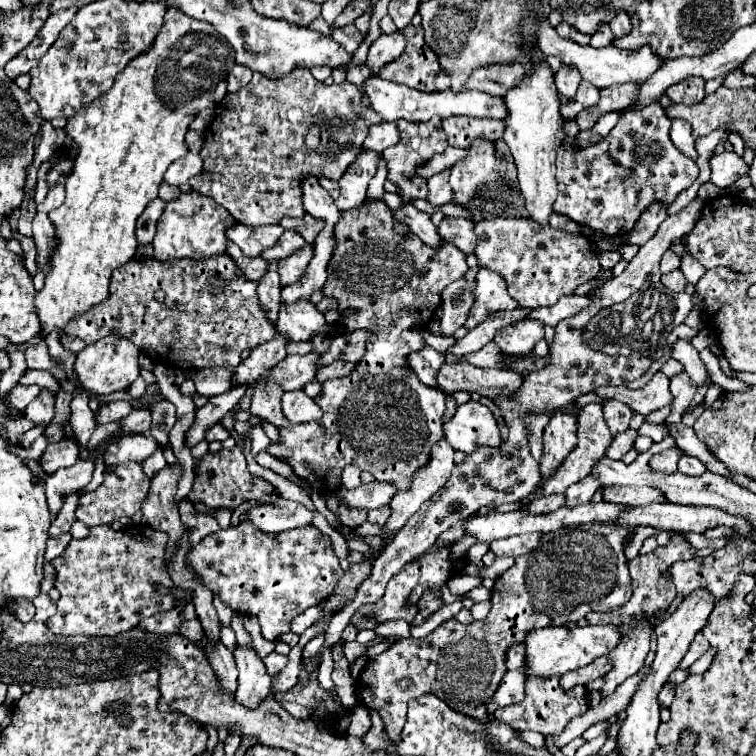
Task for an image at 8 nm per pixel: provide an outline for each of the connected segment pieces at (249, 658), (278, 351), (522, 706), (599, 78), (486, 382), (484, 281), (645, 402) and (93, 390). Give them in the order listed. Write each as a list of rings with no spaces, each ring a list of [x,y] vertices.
[[[235,644],[233,656],[239,670],[235,698],[247,708],[257,708],[259,702],[269,694],[271,676],[267,674],[263,660],[253,648],[243,648]]]
[[[275,334],[275,338],[271,342],[265,342],[263,346],[257,346],[255,350],[251,350],[251,356],[237,366],[237,372],[233,376],[233,384],[239,382],[255,382],[259,378],[259,374],[263,374],[265,370],[271,370],[271,366],[277,366],[285,356],[285,346],[287,346],[287,338],[283,338],[281,334]]]
[[[527,678],[525,694],[527,696],[523,702],[499,708],[493,712],[493,716],[499,722],[503,722],[515,730],[533,730],[533,732],[539,732],[545,736],[545,734],[559,734],[573,716],[585,714],[589,708],[587,690],[583,686],[575,686],[573,694],[565,692],[559,686],[559,678],[547,678],[547,682],[543,682],[543,678]]]
[[[537,18],[537,42],[539,48],[547,54],[547,56],[557,56],[563,64],[575,66],[581,76],[585,80],[589,80],[593,86],[597,88],[607,88],[613,84],[625,84],[625,82],[645,82],[655,70],[659,70],[659,66],[663,64],[663,60],[655,58],[655,54],[651,52],[651,48],[643,46],[637,52],[629,52],[629,50],[619,50],[615,46],[607,46],[607,48],[593,48],[593,46],[581,46],[577,42],[571,42],[567,38],[561,38],[557,34],[557,30],[545,20],[545,18]]]
[[[457,362],[457,366],[447,366],[437,374],[439,390],[445,394],[453,392],[477,392],[483,398],[489,398],[491,402],[497,402],[505,392],[519,390],[523,378],[527,372],[515,372],[515,370],[503,370],[503,368],[491,368],[483,370],[477,366],[471,366],[469,362]]]
[[[479,268],[479,274],[475,278],[475,306],[471,308],[471,314],[465,322],[465,328],[475,328],[479,322],[483,322],[489,314],[501,312],[501,310],[515,310],[519,304],[507,294],[507,286],[503,278],[499,278],[497,272],[491,272],[487,268]]]
[[[655,372],[655,376],[647,382],[647,386],[639,388],[639,390],[629,390],[625,386],[619,386],[619,388],[605,386],[595,392],[601,396],[607,396],[607,398],[625,402],[631,410],[639,412],[641,416],[649,416],[651,412],[671,406],[671,402],[673,402],[671,392],[669,392],[669,378],[663,372]]]
[[[105,336],[99,342],[77,352],[77,360],[73,366],[73,370],[77,374],[77,384],[83,390],[87,390],[89,394],[99,394],[99,396],[127,390],[133,384],[133,380],[139,376],[137,358],[139,358],[139,348],[131,346],[131,342],[127,338]]]

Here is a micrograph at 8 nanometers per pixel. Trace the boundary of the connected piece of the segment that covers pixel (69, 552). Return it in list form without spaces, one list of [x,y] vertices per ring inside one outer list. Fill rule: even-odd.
[[[95,526],[83,540],[71,540],[61,556],[53,560],[57,578],[55,588],[61,592],[57,614],[47,620],[55,634],[73,636],[115,636],[135,628],[141,620],[179,606],[175,584],[165,568],[167,534],[151,530],[151,526],[129,526],[113,530],[111,526]],[[155,586],[167,586],[171,594],[159,594]]]

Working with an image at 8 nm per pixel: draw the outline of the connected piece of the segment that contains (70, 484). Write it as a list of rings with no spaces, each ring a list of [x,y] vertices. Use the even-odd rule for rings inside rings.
[[[85,458],[85,460],[79,460],[75,466],[71,468],[63,468],[63,470],[57,470],[53,476],[45,476],[45,472],[41,472],[39,468],[39,462],[33,462],[33,460],[25,460],[25,464],[35,472],[39,474],[41,478],[45,478],[45,488],[47,488],[47,502],[49,502],[49,510],[51,514],[55,516],[65,498],[81,488],[85,488],[89,482],[91,482],[91,474],[93,474],[93,460],[91,458]]]

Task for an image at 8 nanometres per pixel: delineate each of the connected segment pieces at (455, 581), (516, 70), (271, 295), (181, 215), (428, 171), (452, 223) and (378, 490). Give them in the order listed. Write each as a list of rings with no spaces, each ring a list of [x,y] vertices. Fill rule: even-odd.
[[[455,574],[449,582],[447,588],[453,596],[461,596],[467,594],[469,590],[473,590],[475,586],[481,584],[481,576],[467,576],[467,574]]]
[[[513,62],[513,64],[495,64],[495,66],[485,66],[485,68],[479,68],[475,72],[471,72],[471,78],[467,80],[467,90],[479,90],[479,92],[487,92],[487,94],[493,94],[493,96],[505,96],[507,90],[511,86],[515,86],[519,80],[523,80],[529,70],[533,66],[529,66],[527,62]]]
[[[271,262],[267,276],[257,282],[257,296],[259,296],[259,304],[263,306],[263,312],[267,312],[267,318],[275,322],[281,304],[281,282],[277,274],[277,262]]]
[[[197,192],[181,194],[177,200],[167,202],[165,212],[157,220],[157,234],[153,238],[153,256],[157,260],[177,260],[177,258],[209,258],[225,254],[227,236],[225,230],[237,224],[227,210],[215,204],[211,198]]]
[[[447,146],[447,150],[445,150],[443,154],[437,154],[437,156],[433,156],[427,164],[419,166],[419,168],[417,168],[417,174],[419,174],[419,176],[423,176],[423,178],[431,178],[433,174],[443,172],[445,168],[451,168],[457,160],[465,158],[465,154],[467,154],[467,150]]]
[[[443,218],[441,224],[437,226],[439,236],[443,240],[451,240],[461,252],[473,254],[477,238],[473,232],[473,222],[465,218]]]
[[[371,482],[371,484],[361,484],[355,490],[337,490],[335,496],[343,498],[349,506],[357,506],[357,508],[379,508],[379,506],[387,506],[391,502],[391,498],[397,494],[395,486],[389,482]]]

